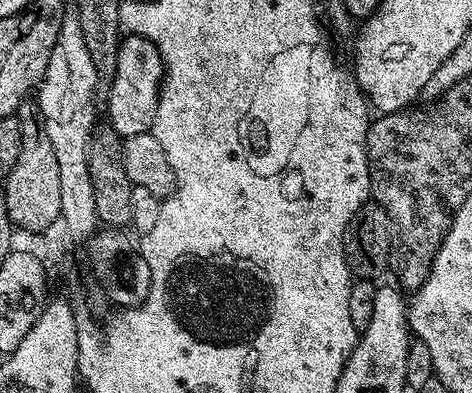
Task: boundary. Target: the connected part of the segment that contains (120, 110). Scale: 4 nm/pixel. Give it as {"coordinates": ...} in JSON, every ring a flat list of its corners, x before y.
{"coordinates":[[129,34,121,42,115,75,108,83,108,124,118,131,122,138,142,135,152,127,154,115,157,114,157,103,160,87,163,84,164,61,152,41,142,36]]}

